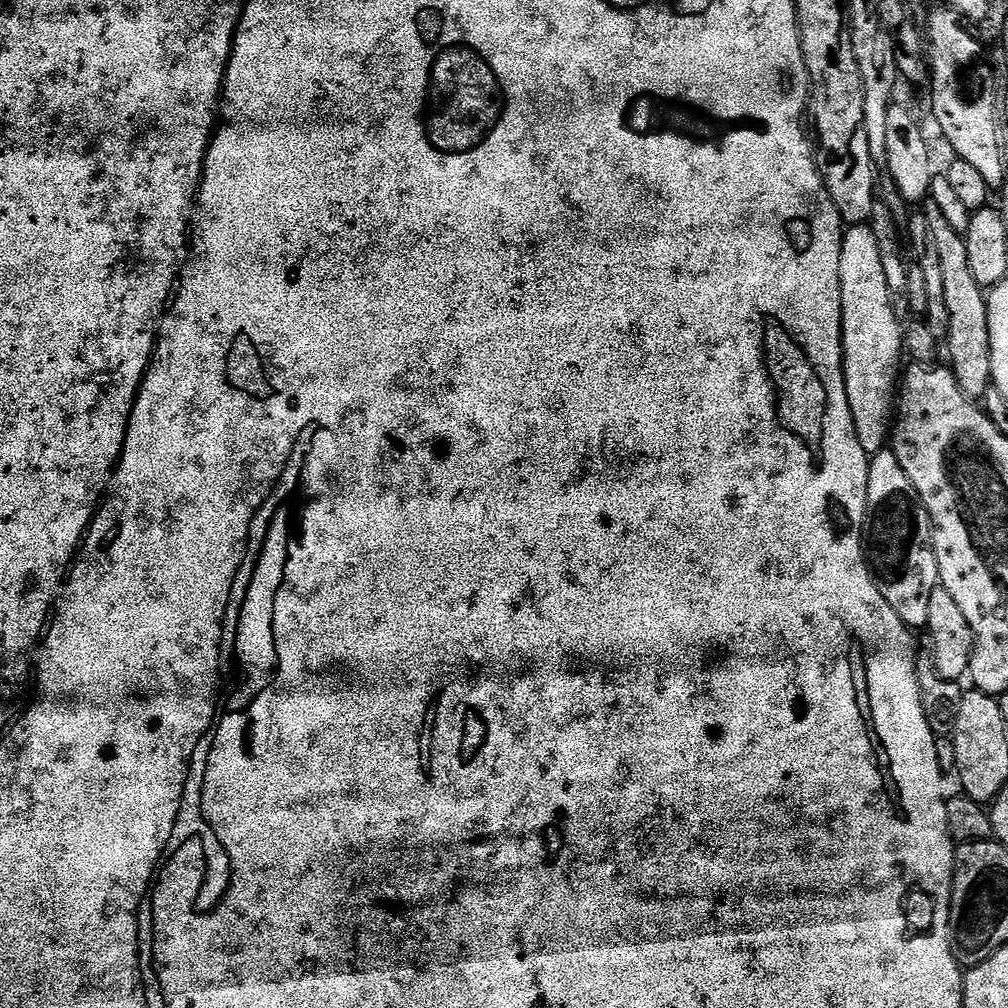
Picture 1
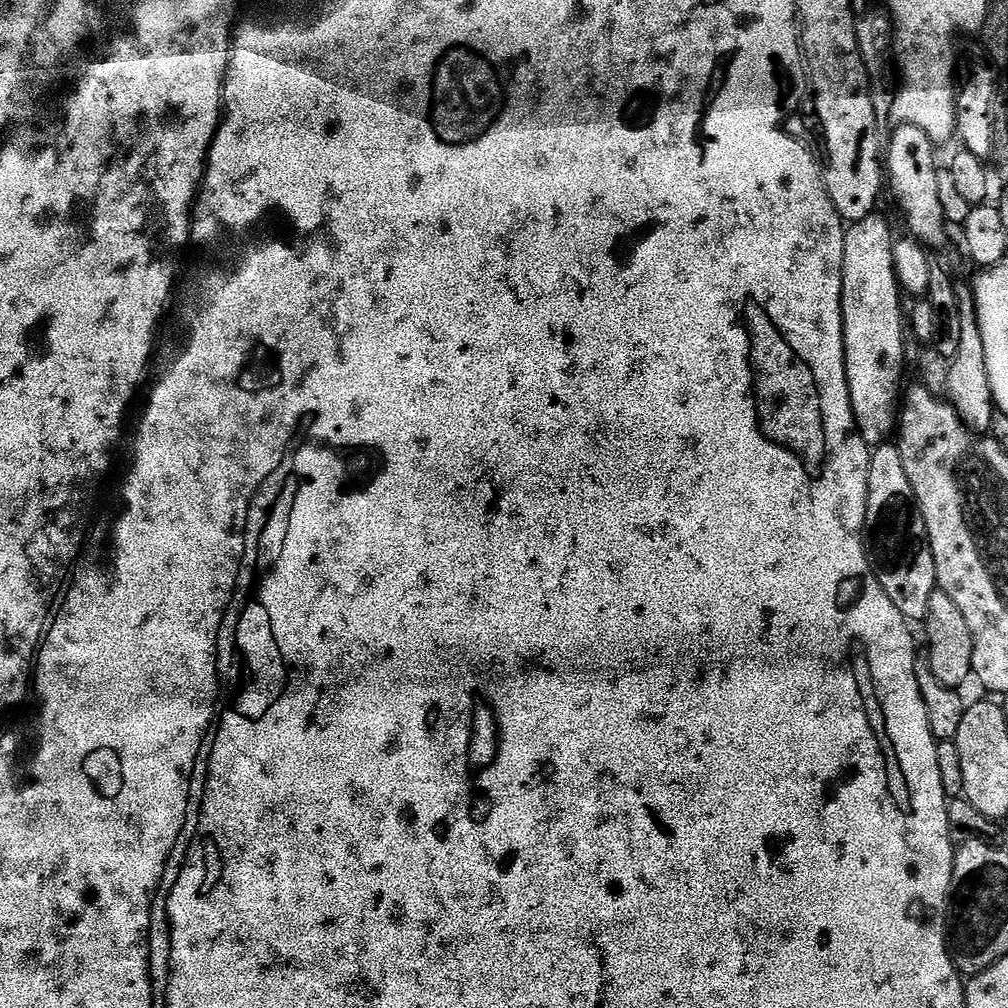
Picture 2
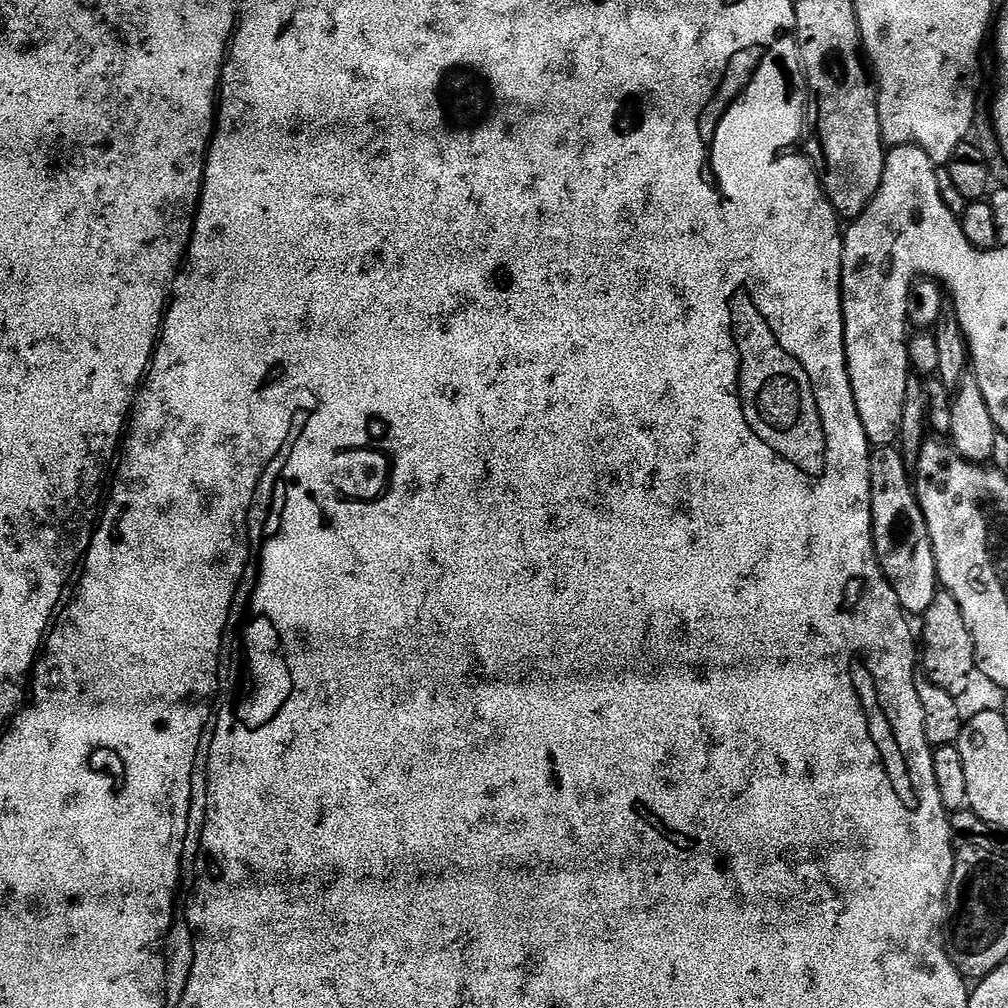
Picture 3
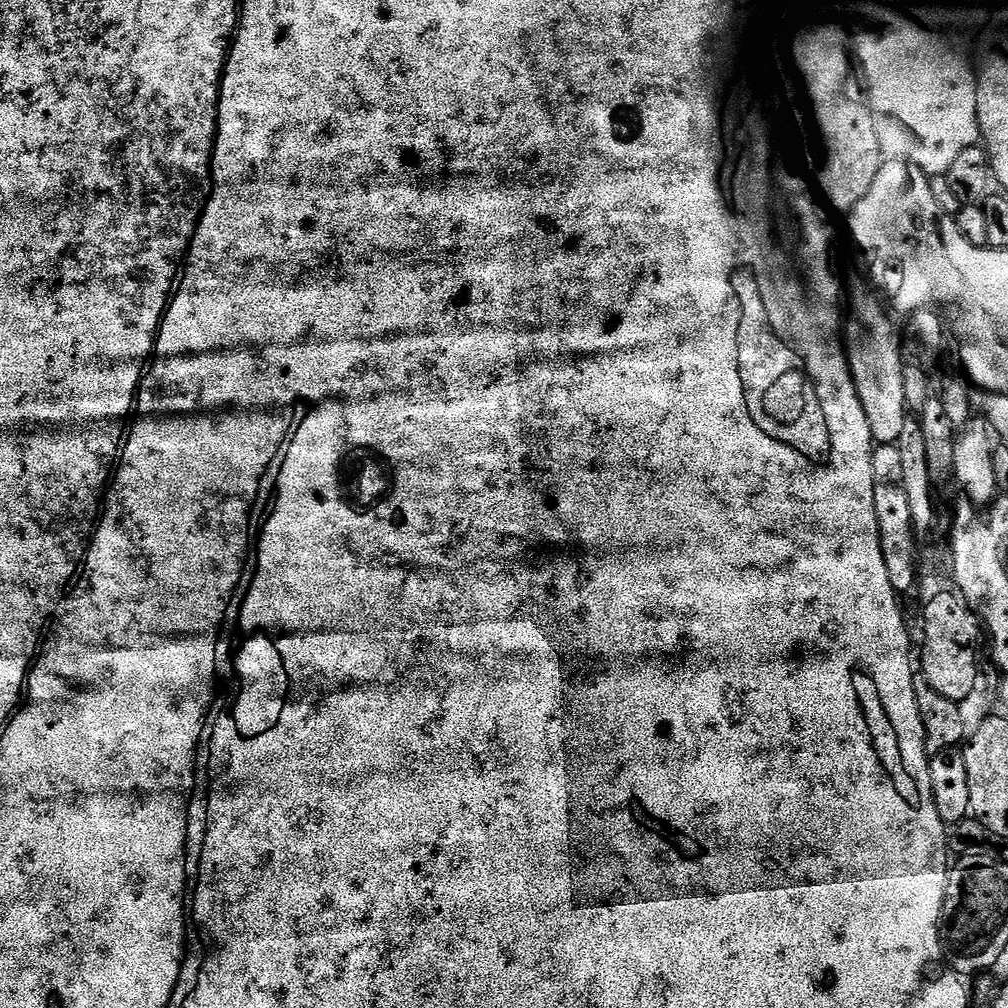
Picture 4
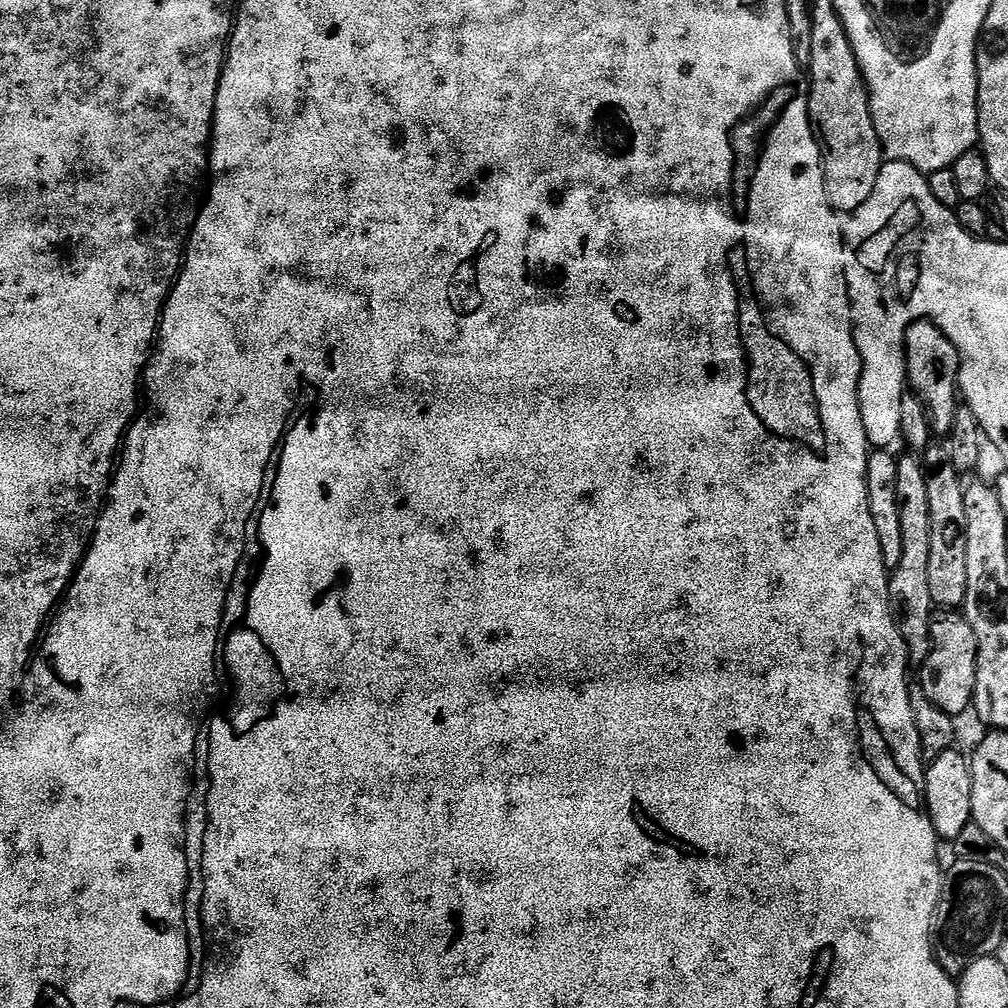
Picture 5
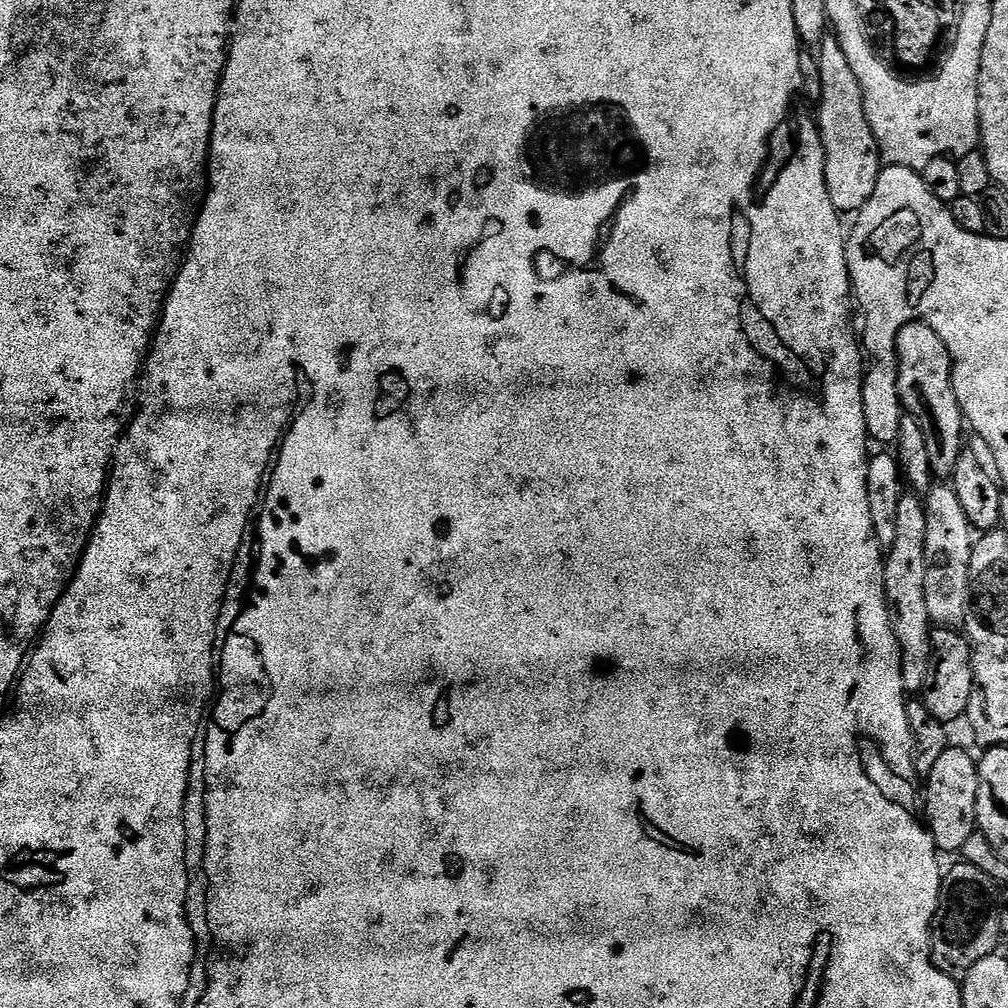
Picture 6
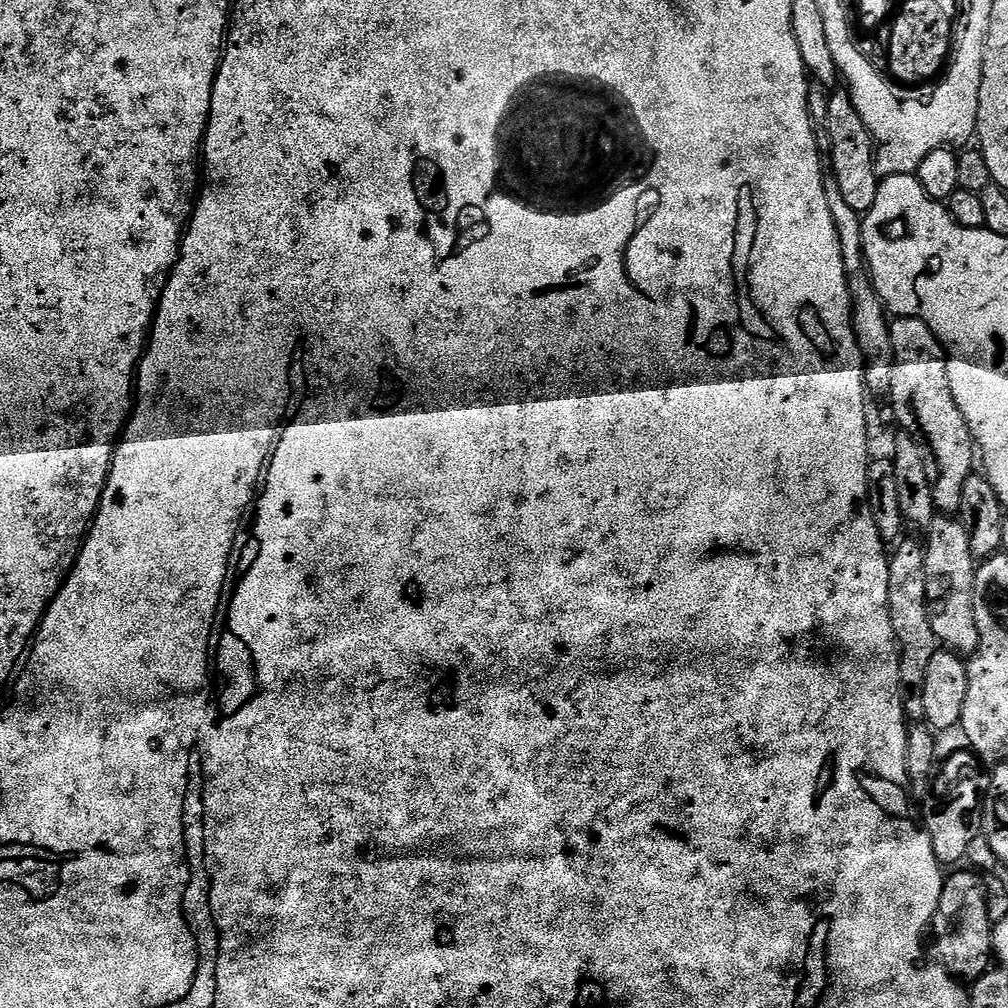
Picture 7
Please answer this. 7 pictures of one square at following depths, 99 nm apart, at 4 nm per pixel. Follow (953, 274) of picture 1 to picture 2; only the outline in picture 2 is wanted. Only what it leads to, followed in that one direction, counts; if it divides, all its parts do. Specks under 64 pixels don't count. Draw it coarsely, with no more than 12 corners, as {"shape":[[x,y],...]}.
{"shape":[[955,285],[962,334],[946,399],[977,434],[997,414],[973,289]]}

